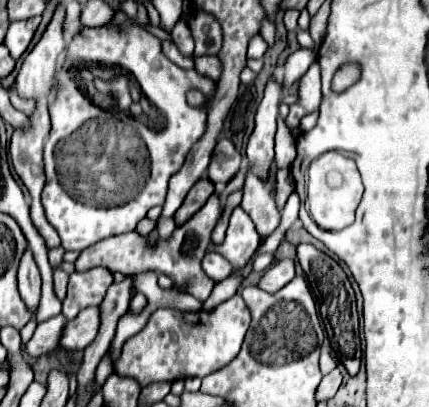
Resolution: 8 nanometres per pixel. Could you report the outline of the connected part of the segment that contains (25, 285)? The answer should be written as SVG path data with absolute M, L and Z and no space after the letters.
M25 249L25 255L21 257L17 279L19 279L19 293L25 299L27 307L37 311L39 297L41 297L41 275L35 265L33 253L29 249Z

